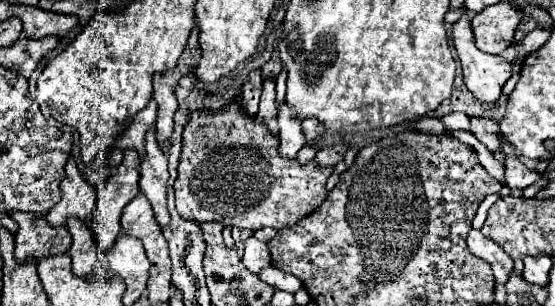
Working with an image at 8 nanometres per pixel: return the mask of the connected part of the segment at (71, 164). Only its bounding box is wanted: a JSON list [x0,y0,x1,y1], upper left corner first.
[47,158,95,226]

